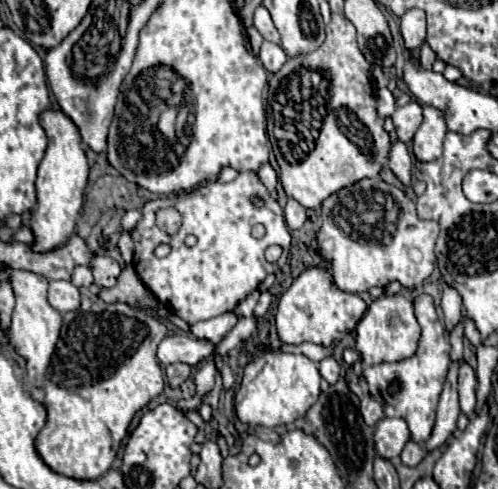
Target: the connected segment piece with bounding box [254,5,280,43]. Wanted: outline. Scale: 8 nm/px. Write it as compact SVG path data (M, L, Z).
M260 5L260 7L256 9L256 13L254 13L254 27L260 31L260 35L262 35L266 41L280 43L280 33L278 33L278 29L274 27L268 9L262 7L262 5Z

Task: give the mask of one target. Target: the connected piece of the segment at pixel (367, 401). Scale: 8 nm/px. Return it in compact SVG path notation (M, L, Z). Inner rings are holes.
M370 393L362 395L360 413L362 413L362 417L364 417L364 421L366 421L368 425L374 425L376 421L380 421L380 419L384 417L382 403L380 403L380 401L376 401L376 397L374 397L374 395L370 395Z

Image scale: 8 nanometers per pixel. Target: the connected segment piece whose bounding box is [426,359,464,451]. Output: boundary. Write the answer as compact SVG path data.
M462 359L450 363L448 377L446 377L446 383L444 383L444 391L440 395L440 403L438 403L438 411L436 411L436 425L434 425L430 439L426 441L428 451L440 447L450 437L450 433L456 429L456 419L460 415L456 379L458 379L458 369L460 369L462 363L464 363Z

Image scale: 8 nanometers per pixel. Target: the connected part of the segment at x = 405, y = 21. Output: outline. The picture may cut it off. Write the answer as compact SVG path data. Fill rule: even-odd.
M410 9L402 15L400 31L404 37L404 43L410 51L418 49L426 37L426 13L422 9Z

